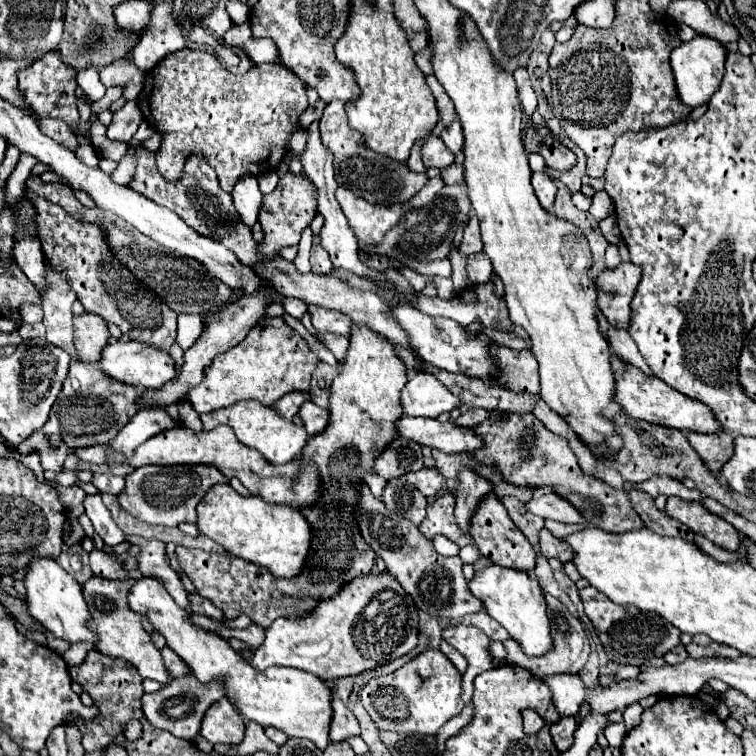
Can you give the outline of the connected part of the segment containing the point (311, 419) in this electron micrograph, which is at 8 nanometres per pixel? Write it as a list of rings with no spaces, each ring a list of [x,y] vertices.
[[[306,402],[306,406],[302,406],[302,410],[300,410],[300,416],[302,416],[304,426],[310,436],[324,432],[326,422],[328,422],[328,410],[316,406],[314,402]]]

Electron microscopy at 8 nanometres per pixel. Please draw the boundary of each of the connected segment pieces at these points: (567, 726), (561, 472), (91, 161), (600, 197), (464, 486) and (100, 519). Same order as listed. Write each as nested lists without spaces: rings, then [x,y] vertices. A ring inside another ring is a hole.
[[[568,716],[568,718],[562,718],[560,722],[556,722],[552,728],[550,728],[550,734],[554,738],[554,746],[560,750],[560,752],[566,752],[572,742],[574,742],[574,730],[578,728],[578,722],[576,722],[576,716]]]
[[[506,414],[506,420],[490,418],[484,424],[476,426],[484,438],[484,448],[472,452],[472,456],[488,466],[498,468],[506,480],[516,486],[552,486],[556,494],[582,510],[586,522],[606,532],[630,532],[642,528],[642,518],[630,504],[630,498],[624,490],[614,490],[602,480],[596,480],[584,474],[578,466],[576,456],[568,448],[568,442],[562,436],[552,434],[536,416],[512,416]]]
[[[77,135],[78,147],[75,154],[79,160],[90,167],[96,167],[99,164],[99,157],[93,148],[91,138]]]
[[[605,190],[597,191],[592,196],[592,204],[589,212],[599,222],[610,215],[610,196]]]
[[[462,468],[458,472],[458,486],[454,492],[454,498],[456,498],[454,516],[458,518],[458,524],[464,530],[468,530],[468,520],[470,520],[470,514],[474,512],[474,506],[478,506],[480,498],[484,498],[492,488],[494,488],[492,482],[476,474],[472,468]]]
[[[100,494],[94,496],[86,496],[84,498],[84,510],[88,514],[88,518],[92,520],[96,534],[104,540],[104,544],[108,546],[118,546],[122,542],[126,542],[126,536],[122,534],[122,530],[118,530],[118,526],[114,524],[108,508],[104,506]]]

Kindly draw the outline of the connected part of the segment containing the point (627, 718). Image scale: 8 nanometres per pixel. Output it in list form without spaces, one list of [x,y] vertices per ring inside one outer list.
[[[632,704],[632,706],[628,706],[626,710],[624,710],[624,724],[626,724],[626,728],[628,730],[632,730],[634,726],[638,726],[640,724],[640,716],[642,716],[642,706],[640,704]]]

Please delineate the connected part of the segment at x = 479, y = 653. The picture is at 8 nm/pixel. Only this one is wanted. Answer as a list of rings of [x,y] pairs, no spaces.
[[[462,624],[448,626],[442,632],[442,638],[448,644],[452,644],[456,650],[460,650],[468,660],[468,670],[462,680],[464,682],[462,684],[462,700],[468,706],[470,698],[472,698],[472,678],[494,668],[492,654],[488,652],[490,638],[476,626],[462,626]]]

